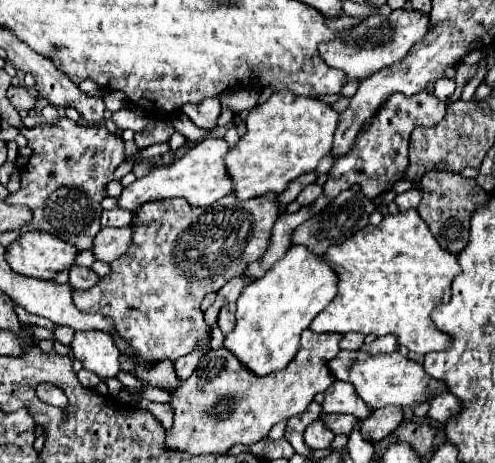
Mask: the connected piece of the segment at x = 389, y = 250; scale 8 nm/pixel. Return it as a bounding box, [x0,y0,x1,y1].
[309,210,461,356]

